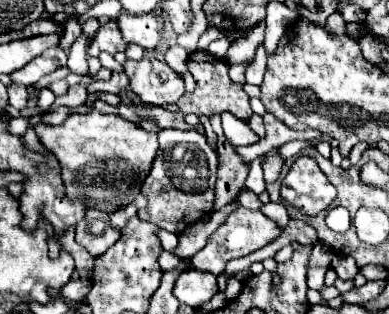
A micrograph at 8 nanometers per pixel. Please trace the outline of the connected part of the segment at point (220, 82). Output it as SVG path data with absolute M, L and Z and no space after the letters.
M198 50L198 52L190 54L188 70L196 78L196 90L192 94L184 94L178 100L178 104L170 104L170 106L164 106L164 108L168 108L168 110L182 110L184 114L194 112L194 114L204 114L204 116L212 116L212 114L220 114L220 112L228 110L234 116L238 116L240 120L248 120L252 116L252 108L248 104L248 94L242 92L240 84L234 84L228 78L228 64L224 60L214 58L208 52Z

